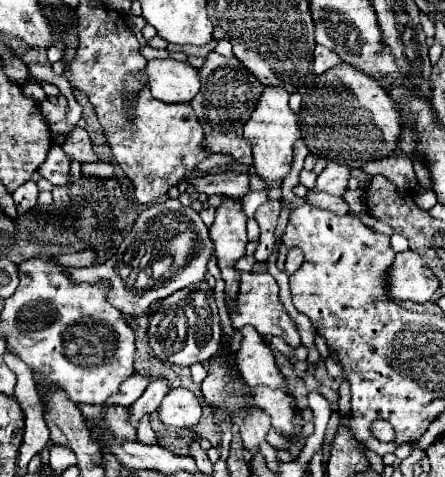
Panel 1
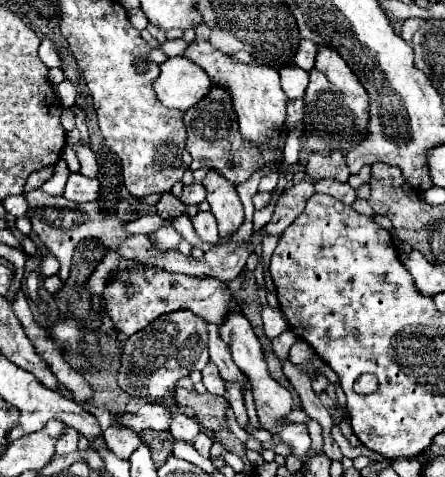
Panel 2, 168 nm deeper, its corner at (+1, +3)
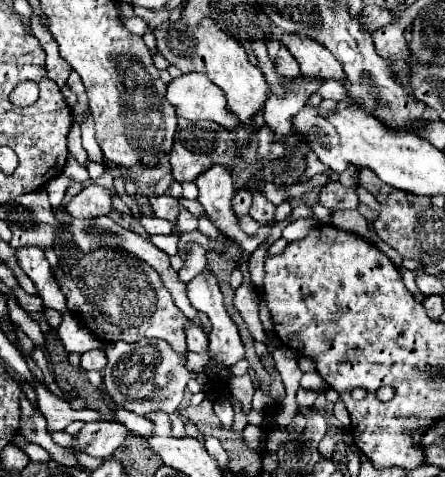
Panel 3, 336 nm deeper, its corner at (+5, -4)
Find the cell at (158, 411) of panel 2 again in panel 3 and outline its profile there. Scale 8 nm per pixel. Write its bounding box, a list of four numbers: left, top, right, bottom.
[72,421,132,459]

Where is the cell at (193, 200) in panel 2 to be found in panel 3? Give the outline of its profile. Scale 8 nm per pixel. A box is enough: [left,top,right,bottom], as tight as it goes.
[150,195,180,223]

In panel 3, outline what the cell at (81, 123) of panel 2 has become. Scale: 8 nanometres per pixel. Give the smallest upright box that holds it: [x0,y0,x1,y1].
[63,154,90,183]

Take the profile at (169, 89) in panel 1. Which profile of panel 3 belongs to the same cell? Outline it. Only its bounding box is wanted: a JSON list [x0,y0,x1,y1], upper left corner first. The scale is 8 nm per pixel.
[166,73,238,129]

